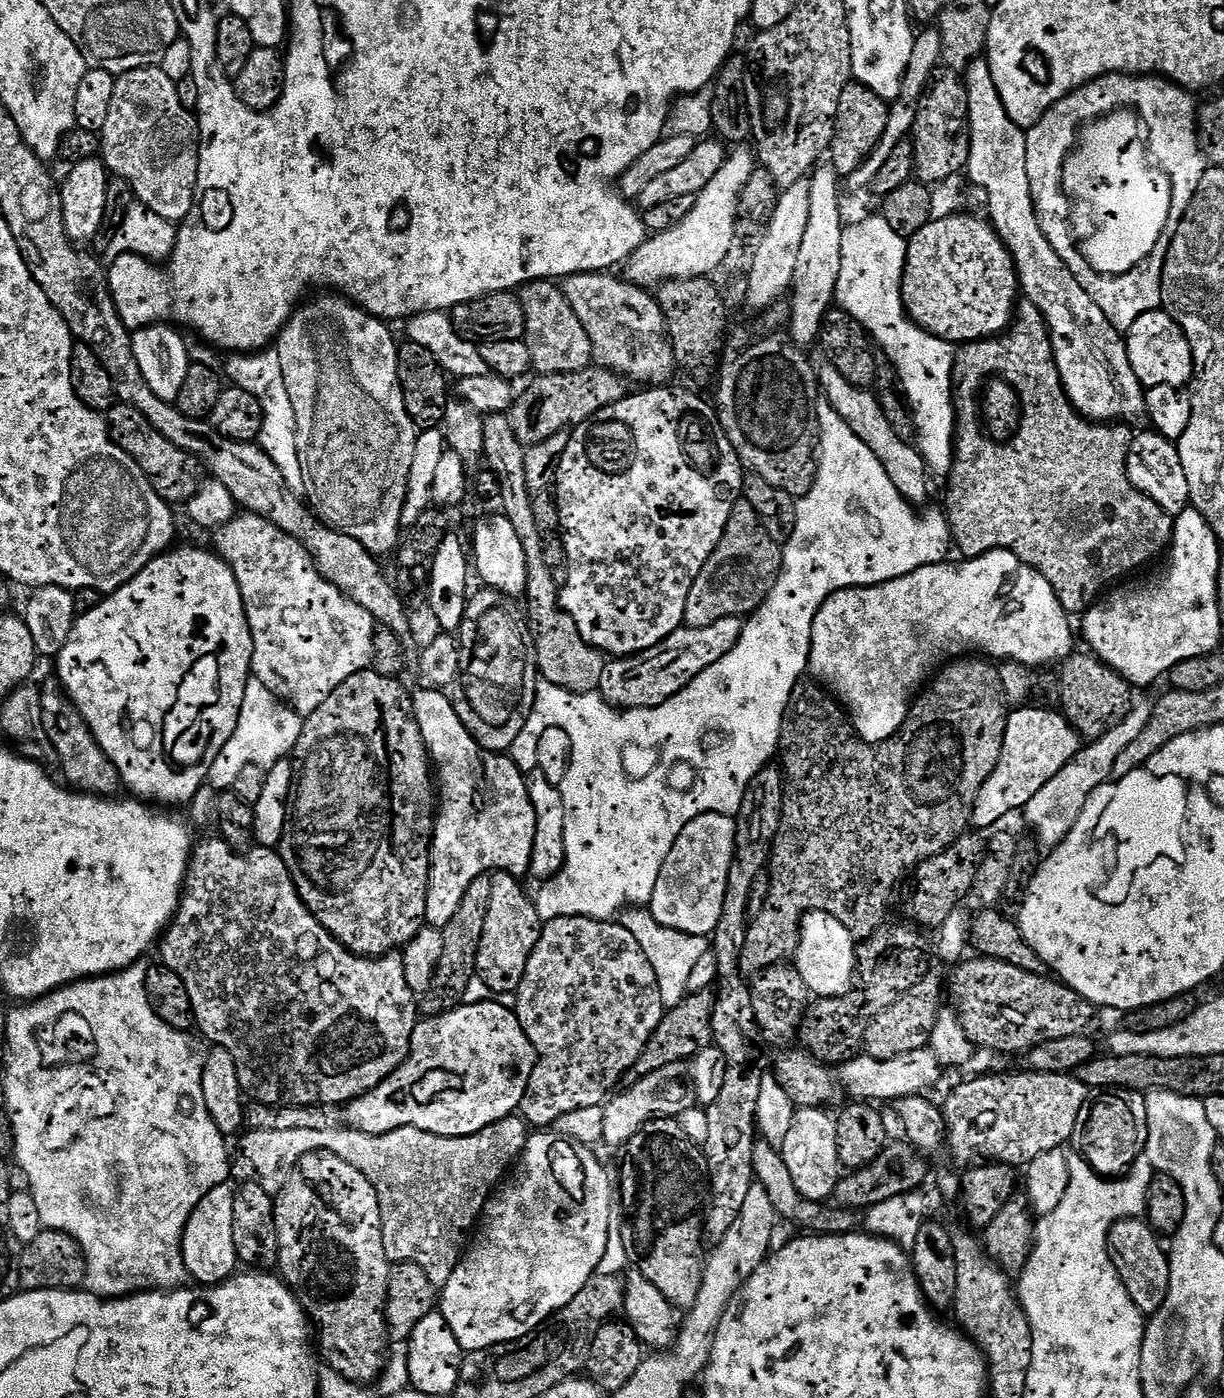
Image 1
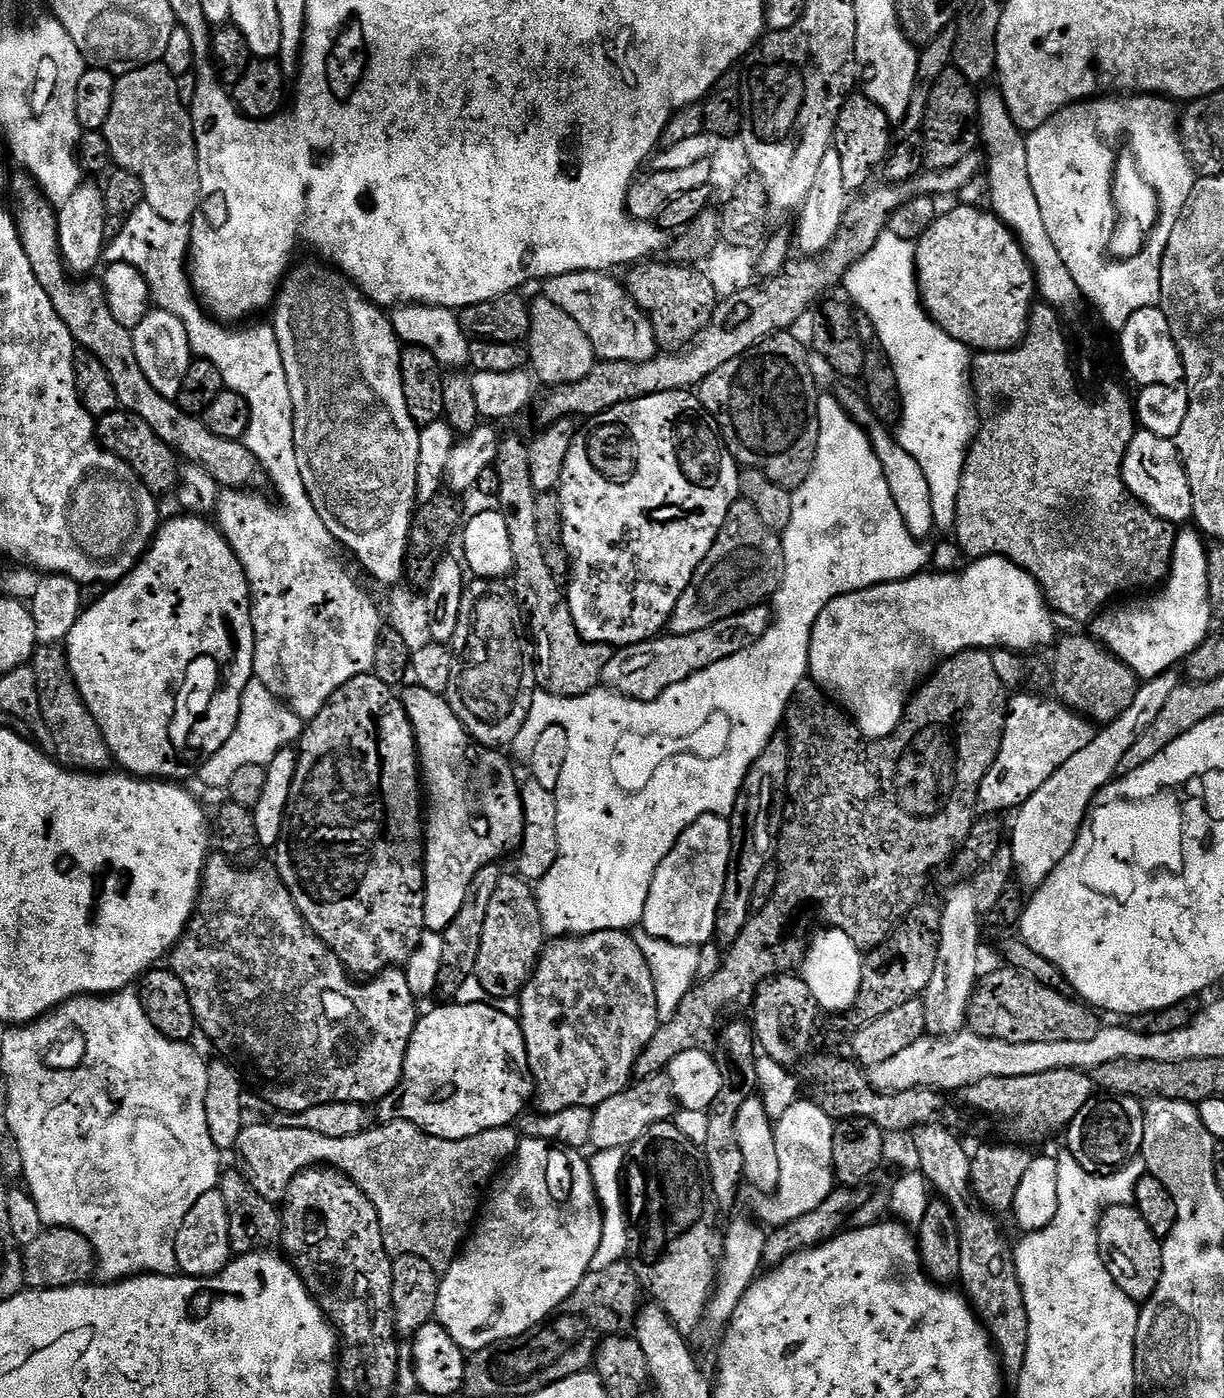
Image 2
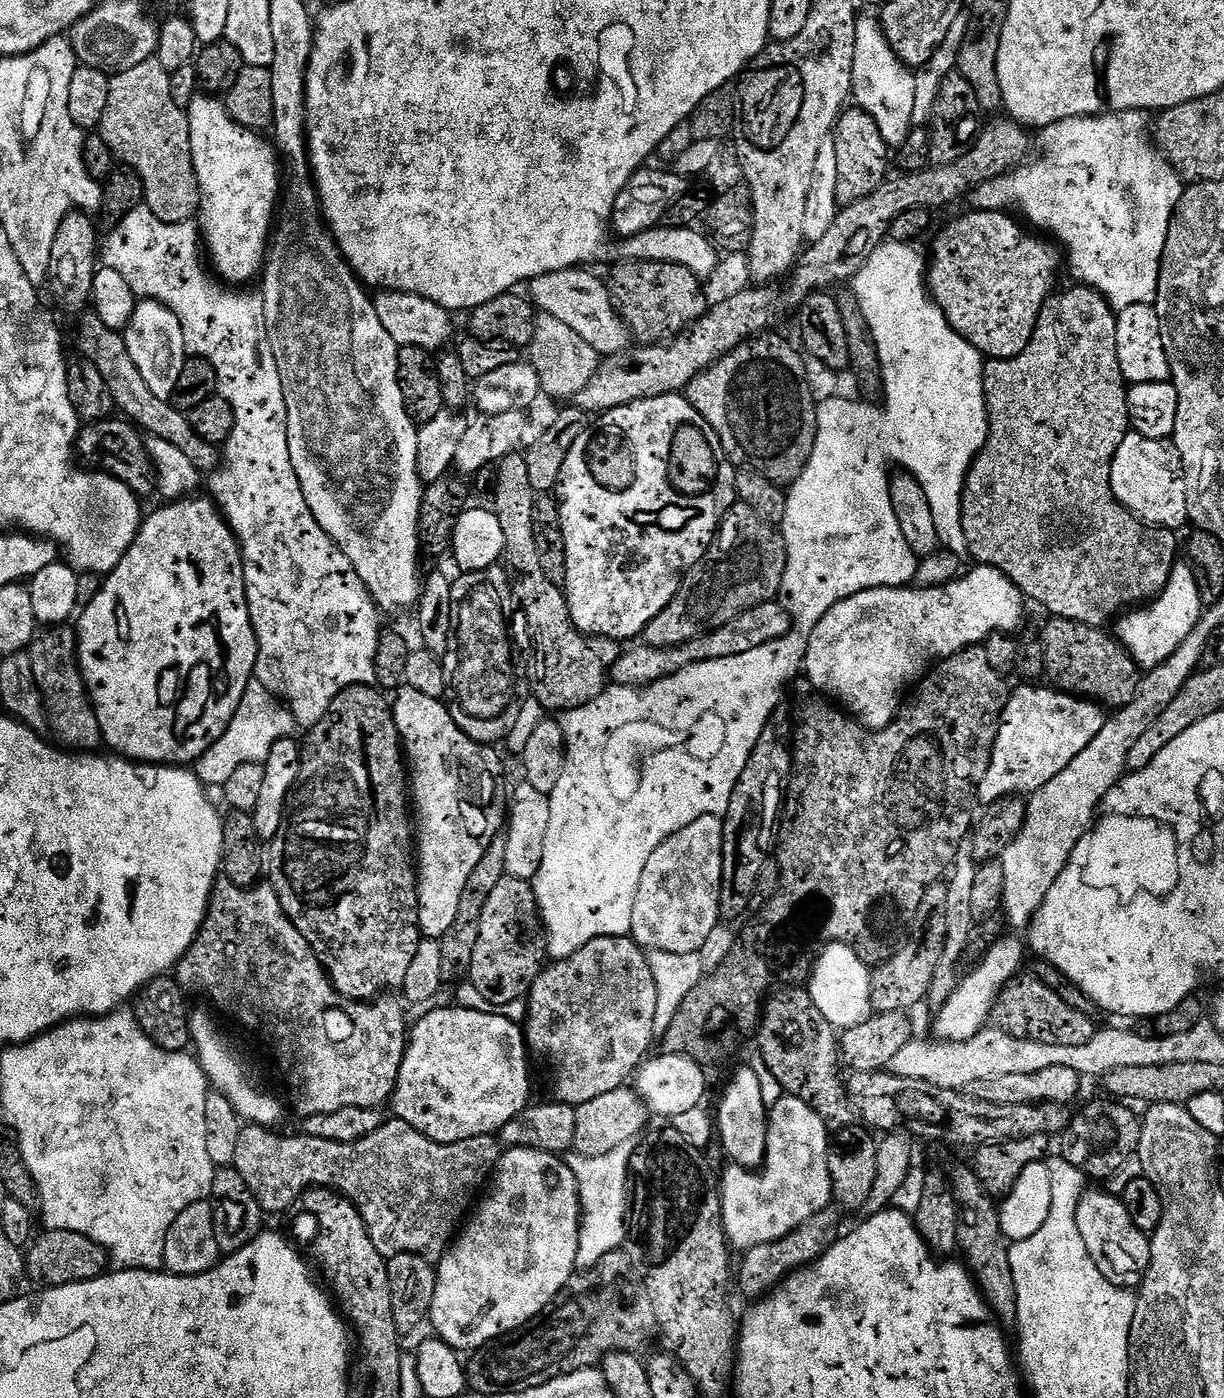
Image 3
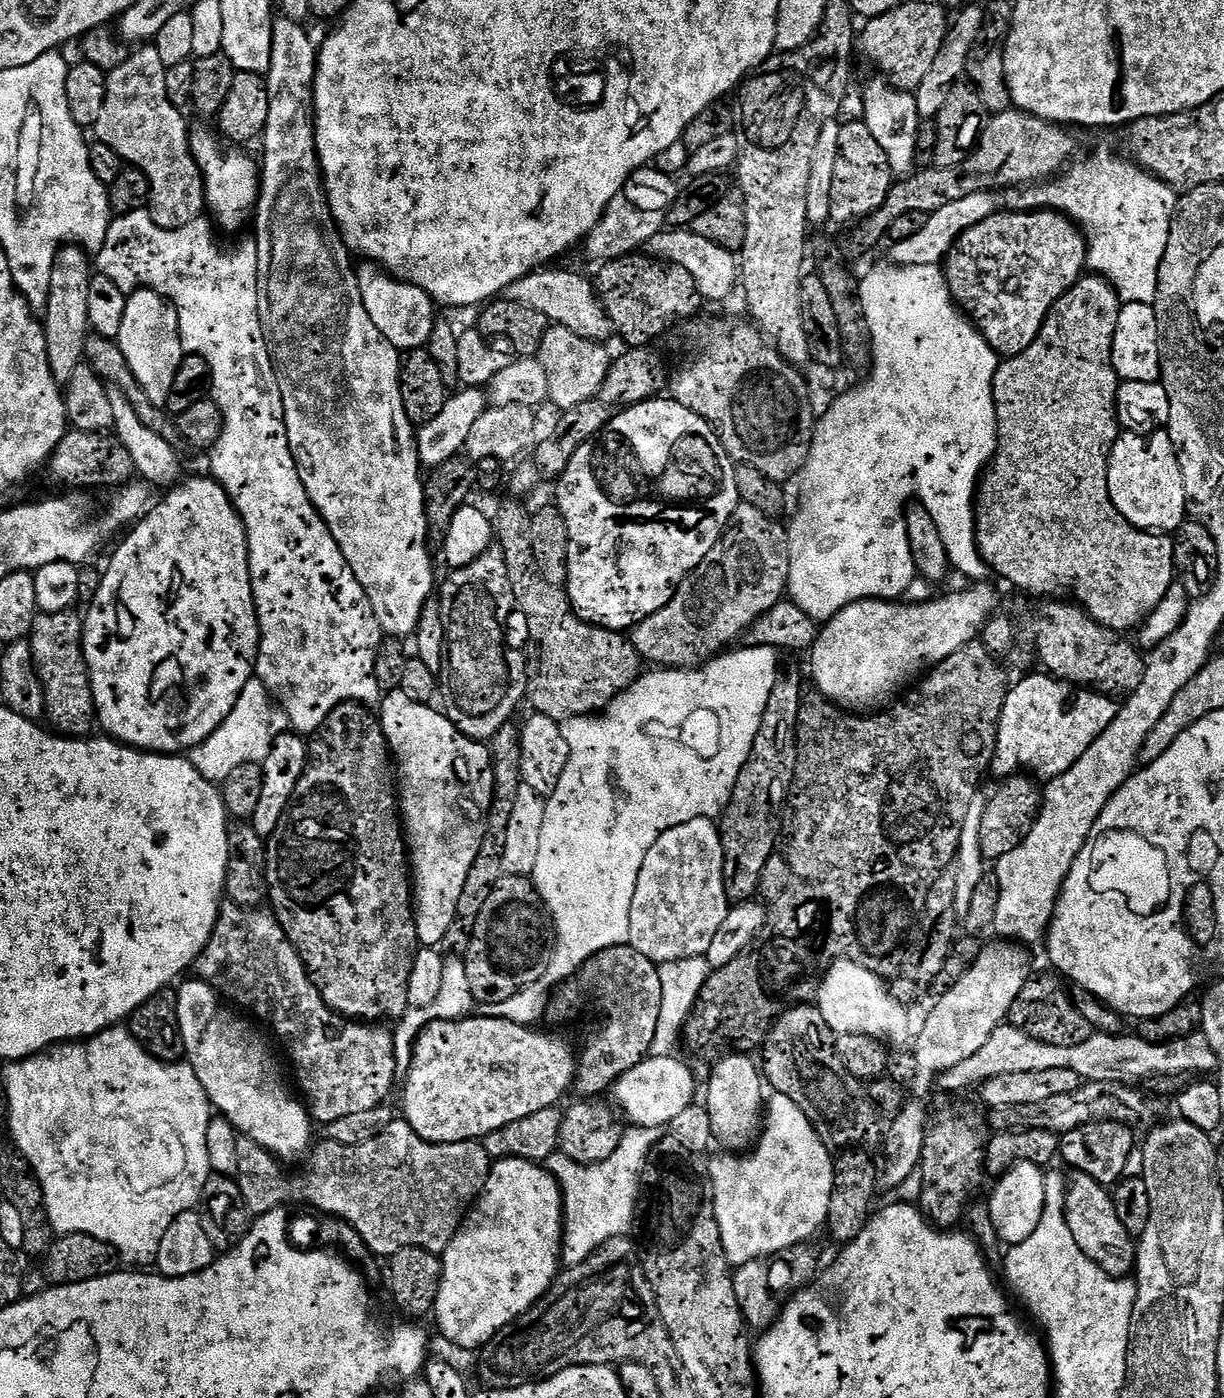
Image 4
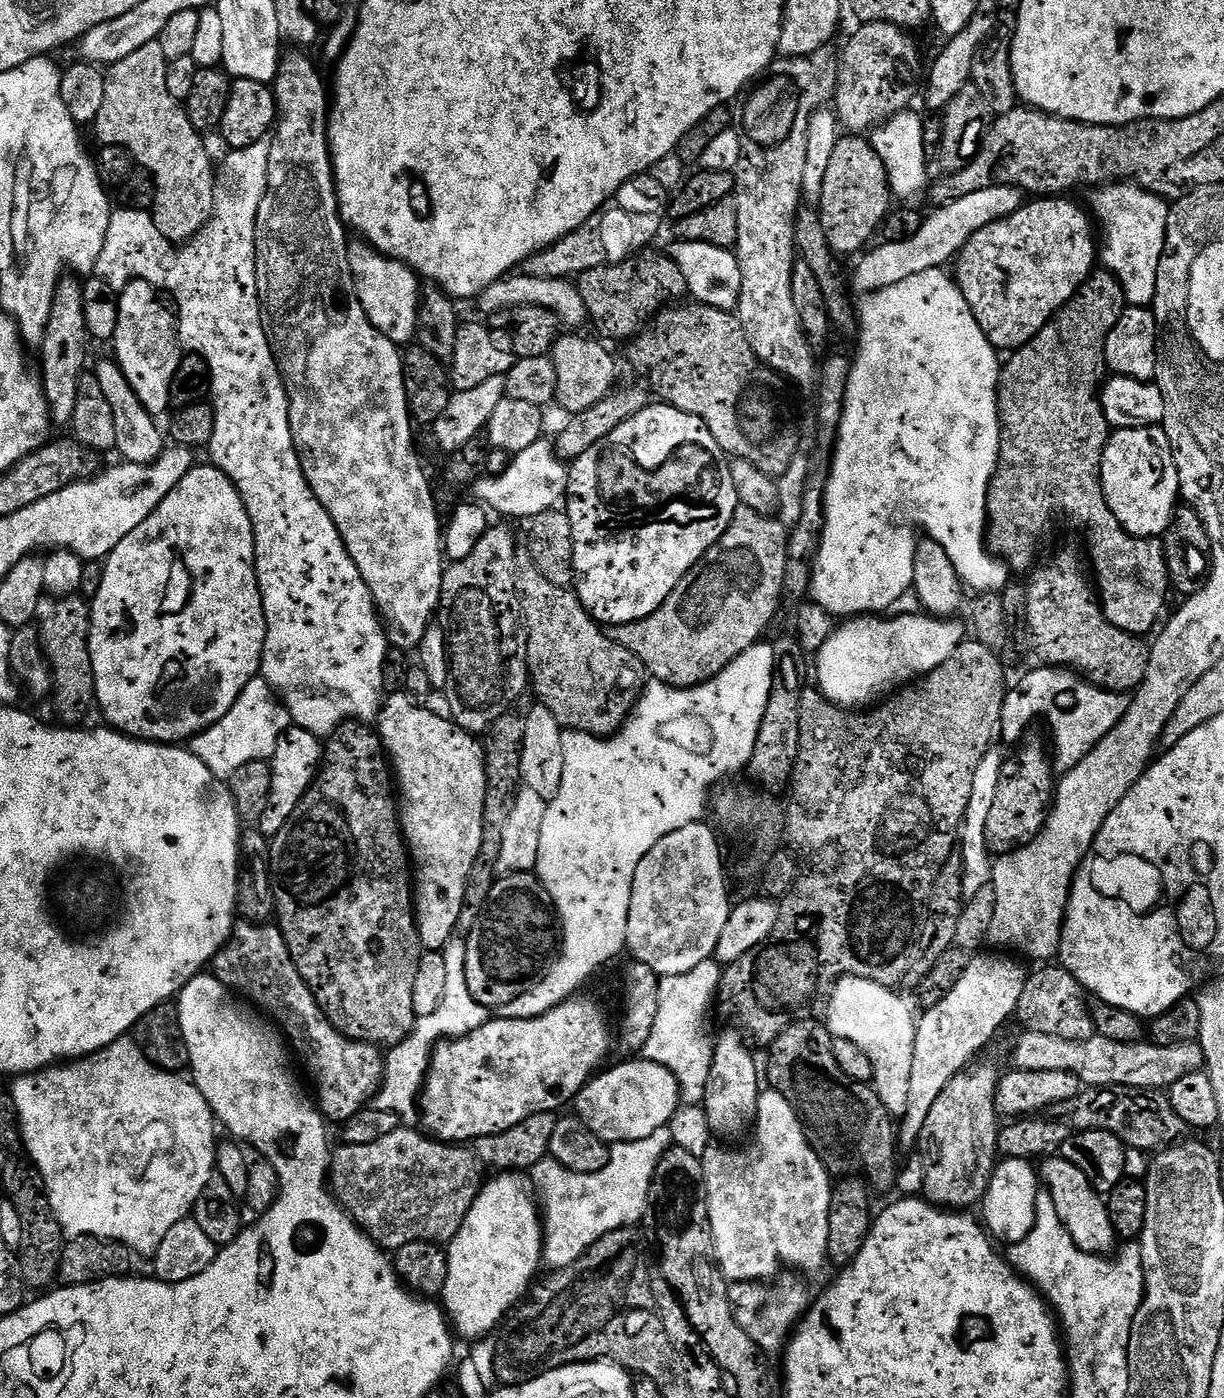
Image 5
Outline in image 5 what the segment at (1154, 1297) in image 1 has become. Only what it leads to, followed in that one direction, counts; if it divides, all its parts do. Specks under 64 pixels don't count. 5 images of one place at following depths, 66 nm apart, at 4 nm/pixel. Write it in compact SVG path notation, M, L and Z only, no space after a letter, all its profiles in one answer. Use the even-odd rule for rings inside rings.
M1057 1154L1039 1161L1038 1176L1054 1202L1054 1210L1058 1214L1062 1226L1070 1234L1073 1242L1092 1256L1104 1256L1111 1253L1108 1251L1118 1244L1118 1237L1110 1222L1105 1197L1097 1192L1093 1184L1086 1178L1086 1174L1082 1174L1082 1170L1078 1170L1078 1166L1066 1162Z

